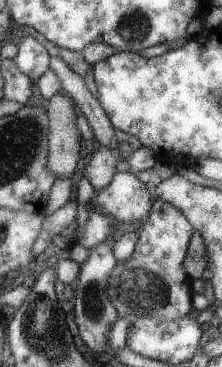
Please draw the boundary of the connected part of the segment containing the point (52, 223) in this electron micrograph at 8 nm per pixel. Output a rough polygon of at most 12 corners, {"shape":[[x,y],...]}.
{"shape":[[75,196],[44,217],[31,248],[32,260],[51,244],[54,234],[69,236]]}

